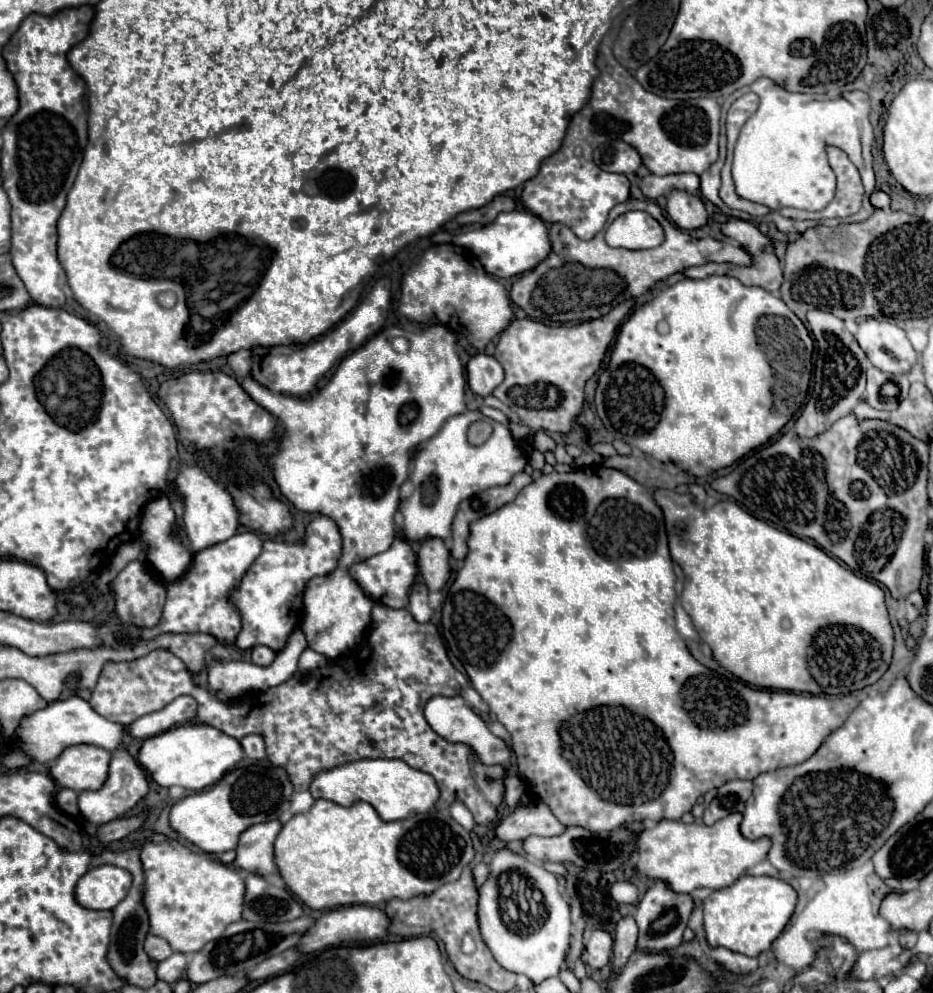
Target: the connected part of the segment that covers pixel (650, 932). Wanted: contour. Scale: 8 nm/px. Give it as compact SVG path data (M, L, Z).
M655 882L637 904L635 912L635 922L639 926L637 948L643 952L667 952L677 948L683 942L683 930L687 928L691 910L693 910L693 900L689 894L671 892L663 882Z

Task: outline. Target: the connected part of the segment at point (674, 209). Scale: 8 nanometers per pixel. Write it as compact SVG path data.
M673 190L667 196L667 212L671 220L683 230L695 230L709 222L709 214L699 196Z

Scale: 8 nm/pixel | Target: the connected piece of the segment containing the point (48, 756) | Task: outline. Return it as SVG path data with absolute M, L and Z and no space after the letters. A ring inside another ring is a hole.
M71 696L67 700L55 700L49 706L23 716L15 730L15 736L19 740L21 752L27 758L31 758L33 762L49 762L55 760L67 746L75 746L75 744L93 744L113 752L119 746L121 738L125 736L125 726L101 718L89 706L89 702L85 702L79 696Z

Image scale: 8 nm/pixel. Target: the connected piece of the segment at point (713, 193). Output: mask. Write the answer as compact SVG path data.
M713 166L709 170L705 170L705 174L701 174L701 194L707 200L711 200L727 216L735 216L735 218L741 218L741 220L751 220L749 214L743 214L739 210L731 210L731 208L725 206L725 202L719 198L719 186L721 186L721 178L713 174Z

